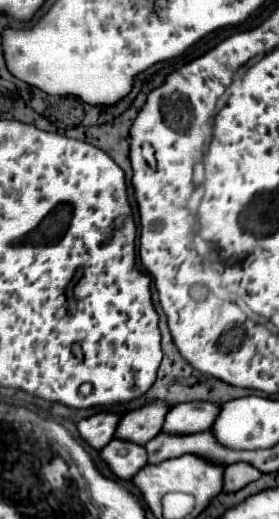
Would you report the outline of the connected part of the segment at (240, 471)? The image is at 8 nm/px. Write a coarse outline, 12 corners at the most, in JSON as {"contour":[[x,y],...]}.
{"contour":[[253,466],[225,468],[223,492],[237,492],[261,476]]}

